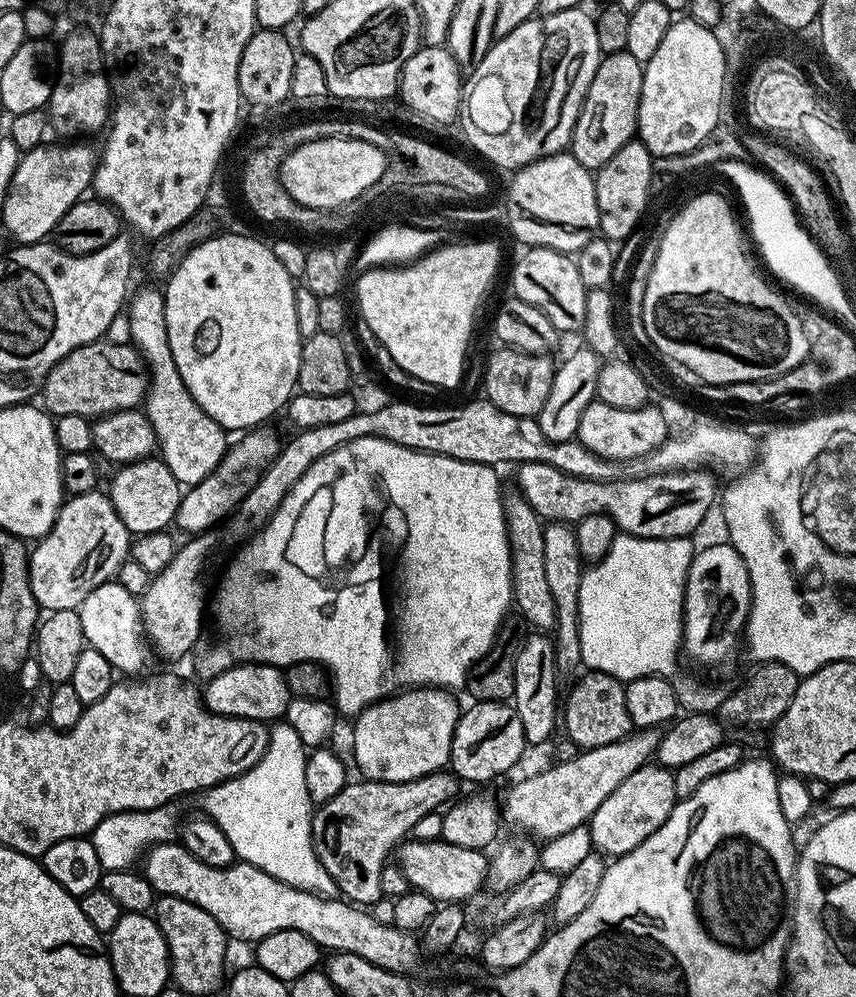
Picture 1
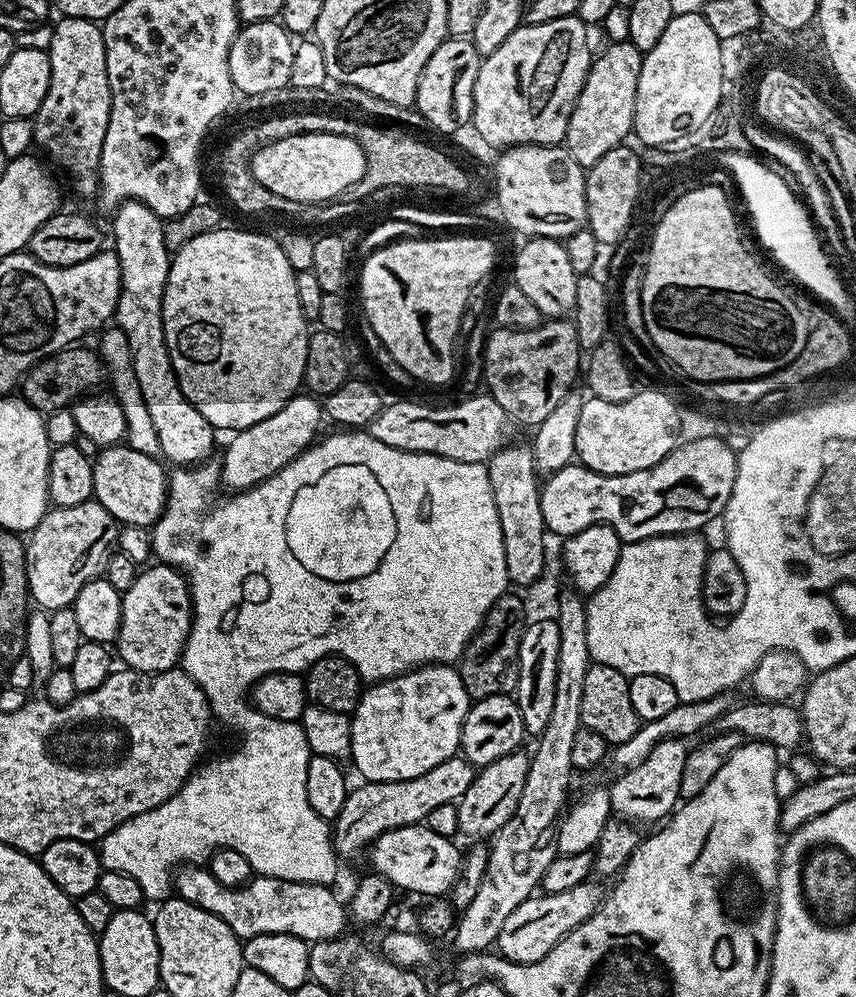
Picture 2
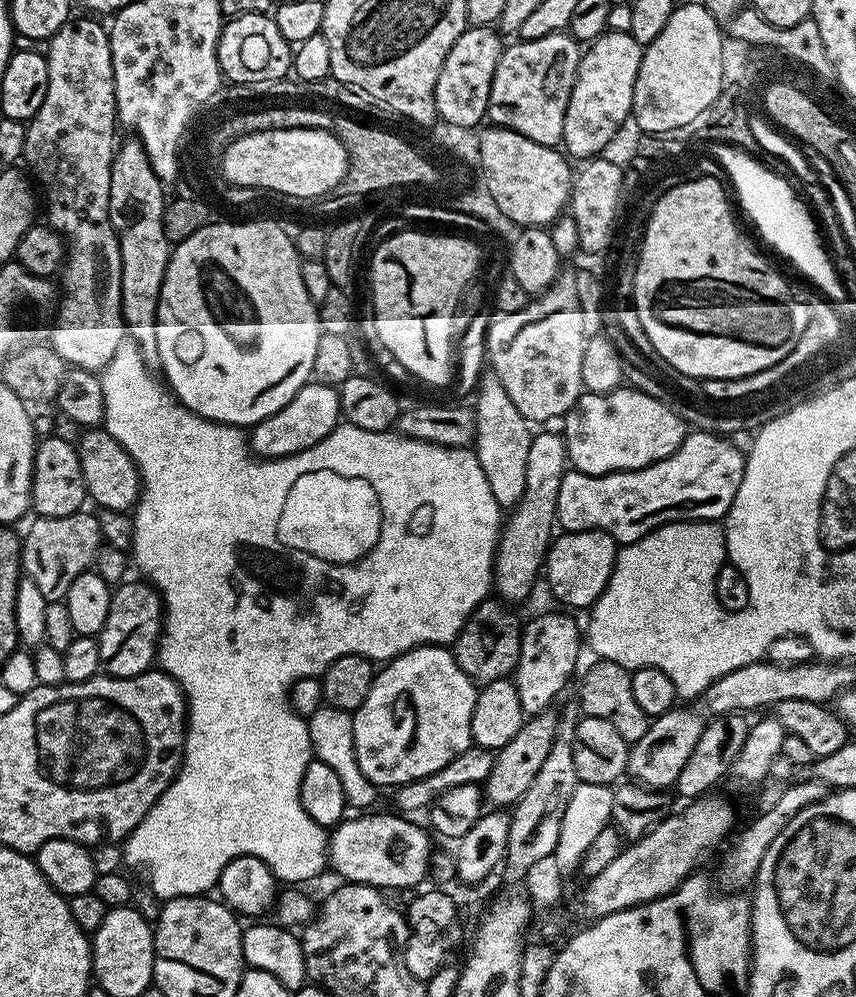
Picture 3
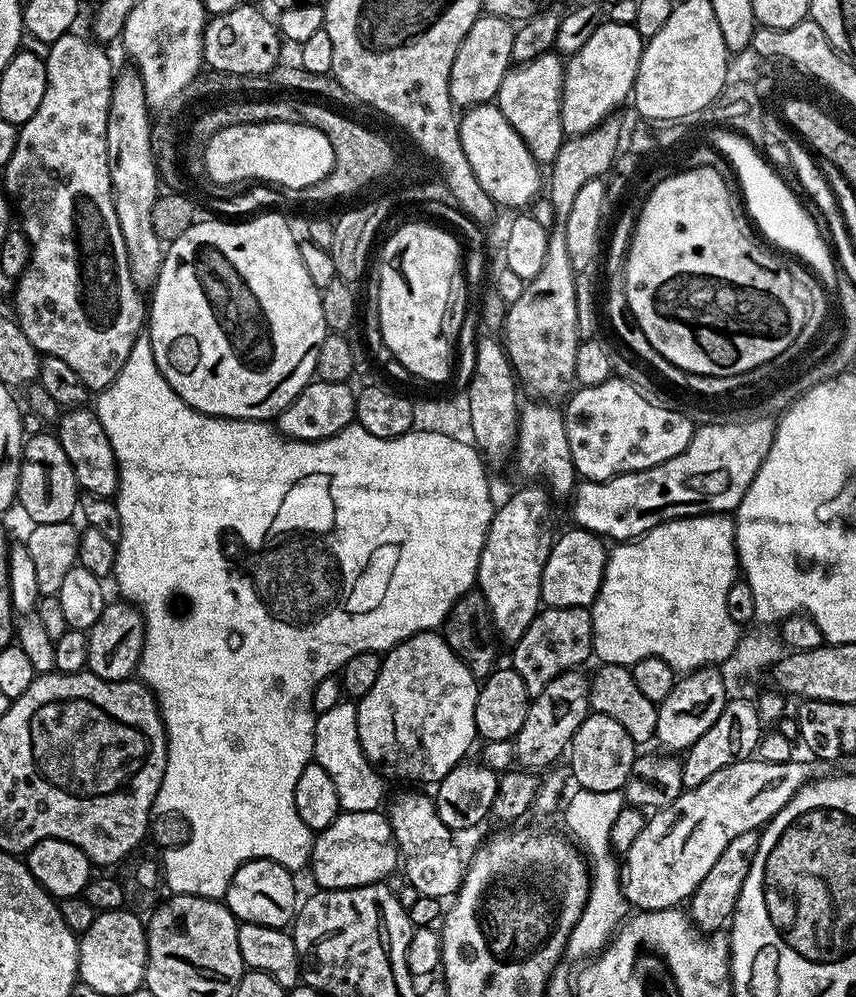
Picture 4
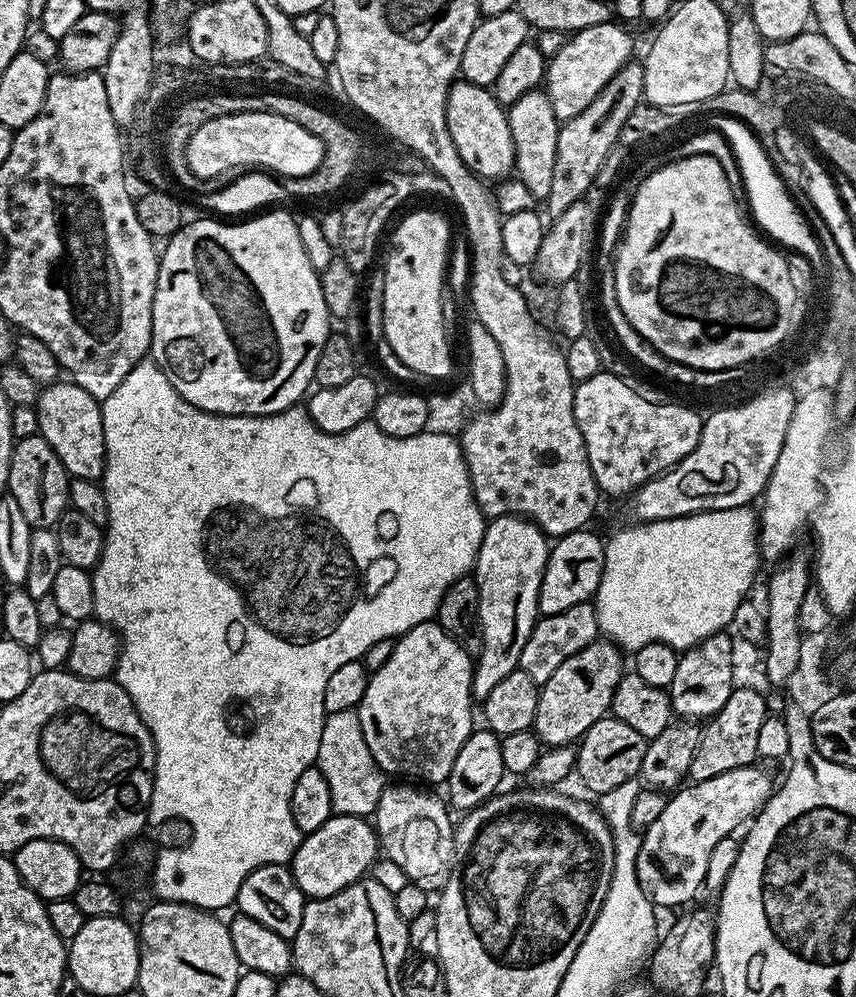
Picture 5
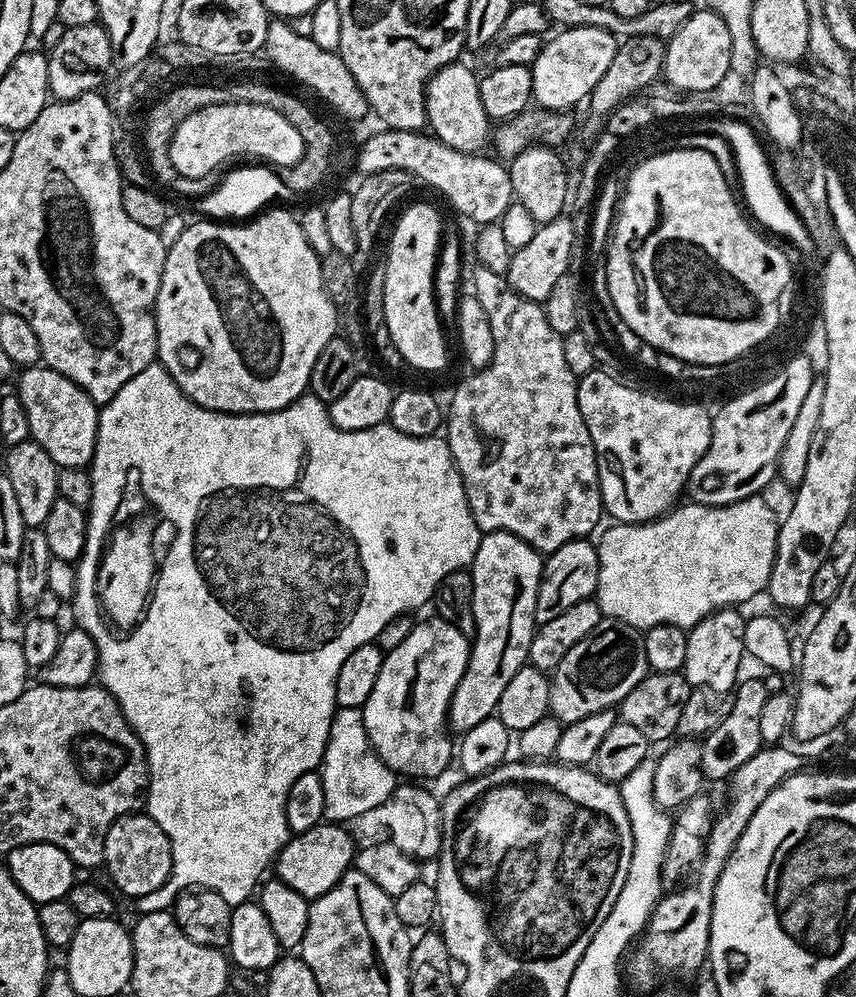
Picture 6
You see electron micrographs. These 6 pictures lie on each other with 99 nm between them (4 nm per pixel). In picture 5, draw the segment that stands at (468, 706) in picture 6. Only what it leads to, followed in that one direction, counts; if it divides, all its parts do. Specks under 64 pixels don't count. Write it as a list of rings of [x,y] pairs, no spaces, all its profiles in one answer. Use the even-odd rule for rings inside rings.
[[[498,516],[487,521],[484,541],[480,543],[474,565],[474,579],[480,595],[480,637],[484,643],[475,657],[472,674],[472,691],[477,697],[487,697],[494,686],[505,683],[513,675],[511,672],[515,673],[520,667],[522,646],[526,646],[526,638],[530,638],[538,619],[540,583],[548,565],[549,551],[549,537],[523,516]]]

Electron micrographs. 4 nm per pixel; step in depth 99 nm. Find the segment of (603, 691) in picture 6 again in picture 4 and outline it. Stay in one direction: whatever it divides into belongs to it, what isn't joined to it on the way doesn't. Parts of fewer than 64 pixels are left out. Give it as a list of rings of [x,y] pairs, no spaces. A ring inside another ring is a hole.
[[[573,670],[558,674],[542,694],[531,697],[526,710],[526,722],[522,722],[522,730],[514,738],[516,746],[516,764],[524,770],[544,770],[560,755],[569,751],[578,726],[587,718],[590,711],[588,703],[588,685],[590,683],[583,671]]]

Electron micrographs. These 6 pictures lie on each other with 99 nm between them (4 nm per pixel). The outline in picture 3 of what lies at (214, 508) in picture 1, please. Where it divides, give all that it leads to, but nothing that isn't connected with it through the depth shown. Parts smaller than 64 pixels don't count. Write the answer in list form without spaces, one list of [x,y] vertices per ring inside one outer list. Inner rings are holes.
[[[309,382],[301,386],[298,394],[282,406],[270,418],[251,425],[250,447],[257,457],[266,460],[276,460],[279,456],[293,456],[302,450],[310,450],[322,438],[326,438],[334,431],[336,425],[341,423],[340,393],[337,389]]]

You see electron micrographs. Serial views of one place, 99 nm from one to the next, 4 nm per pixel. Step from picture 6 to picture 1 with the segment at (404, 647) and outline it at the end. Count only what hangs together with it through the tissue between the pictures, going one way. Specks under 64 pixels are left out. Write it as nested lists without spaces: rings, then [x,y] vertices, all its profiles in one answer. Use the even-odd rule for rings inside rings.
[[[409,688],[401,690],[391,696],[385,696],[376,704],[372,704],[369,708],[365,708],[359,716],[355,717],[352,728],[352,756],[356,759],[356,764],[360,767],[359,775],[365,780],[381,780],[382,782],[410,782],[422,778],[431,772],[441,771],[452,759],[452,739],[454,738],[454,730],[456,723],[459,722],[462,715],[461,705],[456,705],[456,700],[451,691],[443,688]]]

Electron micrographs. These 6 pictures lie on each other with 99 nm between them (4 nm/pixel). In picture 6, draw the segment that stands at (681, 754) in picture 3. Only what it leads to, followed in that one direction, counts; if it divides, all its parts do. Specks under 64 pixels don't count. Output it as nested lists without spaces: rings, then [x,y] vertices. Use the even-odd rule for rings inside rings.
[[[735,607],[717,608],[709,616],[704,616],[694,627],[687,629],[686,662],[682,671],[693,689],[707,689],[708,692],[715,694],[728,694],[735,689],[738,677],[741,675],[741,673],[739,674],[740,663],[746,660],[744,650],[744,621]]]

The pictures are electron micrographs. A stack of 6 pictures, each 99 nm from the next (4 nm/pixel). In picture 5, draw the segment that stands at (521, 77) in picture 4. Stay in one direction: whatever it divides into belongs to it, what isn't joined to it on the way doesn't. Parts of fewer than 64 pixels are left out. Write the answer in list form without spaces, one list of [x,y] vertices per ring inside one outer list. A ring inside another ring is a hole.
[[[543,90],[522,94],[518,102],[510,105],[507,114],[516,151],[515,175],[525,184],[527,190],[530,190],[537,202],[547,201],[550,181],[554,175],[554,150],[558,150],[561,121],[556,119],[548,101],[548,94]]]

